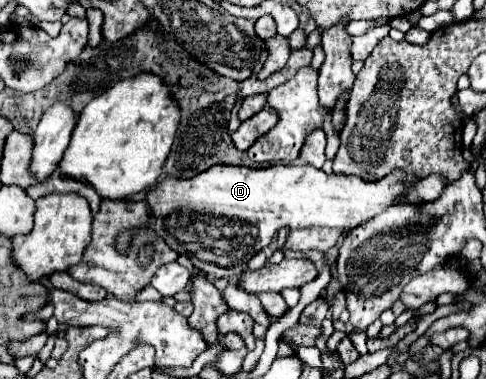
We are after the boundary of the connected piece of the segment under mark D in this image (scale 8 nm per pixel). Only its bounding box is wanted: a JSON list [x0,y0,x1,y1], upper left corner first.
[147,163,419,277]

